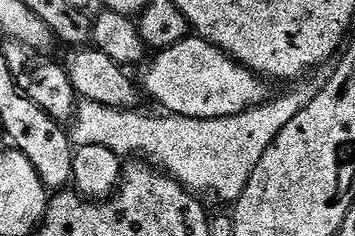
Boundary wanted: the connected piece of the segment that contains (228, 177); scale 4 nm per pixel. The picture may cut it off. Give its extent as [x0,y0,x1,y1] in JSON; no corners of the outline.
[70,68,331,203]

